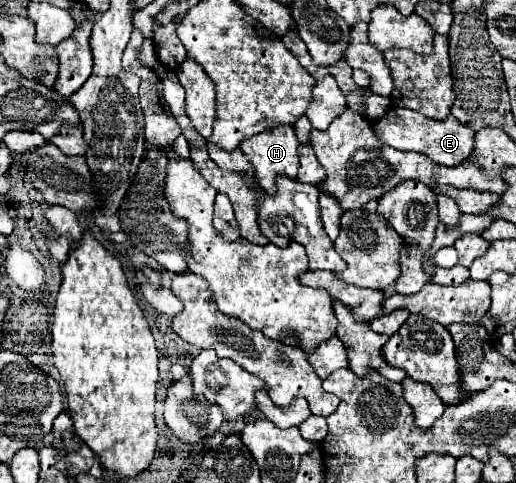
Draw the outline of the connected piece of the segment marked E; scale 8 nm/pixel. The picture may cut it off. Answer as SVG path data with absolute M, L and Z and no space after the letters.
M395 106L387 112L387 116L377 120L373 128L377 130L377 138L383 144L393 146L397 150L411 150L411 152L427 154L431 160L443 166L457 166L463 160L467 160L473 150L473 140L475 140L475 130L461 124L455 116L449 116L445 120L431 120L409 108L395 108Z

